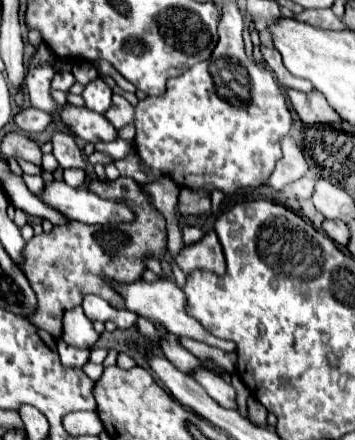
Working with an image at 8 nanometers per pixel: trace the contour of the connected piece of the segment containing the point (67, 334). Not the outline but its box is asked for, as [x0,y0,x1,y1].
[59,306,99,348]

